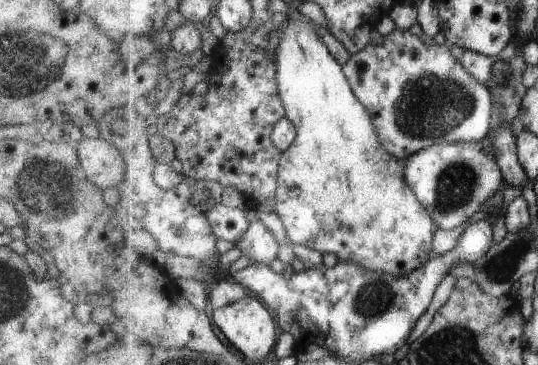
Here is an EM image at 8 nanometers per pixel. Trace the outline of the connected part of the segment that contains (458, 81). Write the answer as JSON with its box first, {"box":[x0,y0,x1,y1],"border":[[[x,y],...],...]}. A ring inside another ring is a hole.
{"box":[344,30,494,160],"border":[[[394,30],[380,45],[370,43],[364,51],[353,55],[344,67],[354,93],[373,115],[382,143],[396,157],[409,160],[419,151],[443,142],[486,140],[488,133],[492,131],[494,117],[494,99],[489,86],[478,81],[464,67],[463,60],[452,55],[447,44],[440,45],[426,33],[414,35],[409,30]]]}

